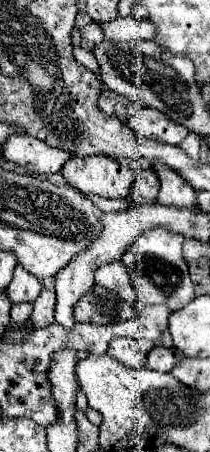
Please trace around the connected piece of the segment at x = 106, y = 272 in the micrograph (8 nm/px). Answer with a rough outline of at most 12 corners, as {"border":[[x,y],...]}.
{"border":[[122,260],[94,270],[96,284],[110,288],[128,304],[142,306],[134,296]]}

